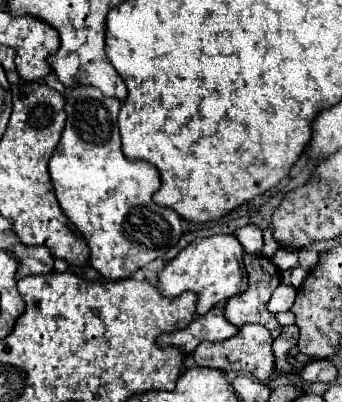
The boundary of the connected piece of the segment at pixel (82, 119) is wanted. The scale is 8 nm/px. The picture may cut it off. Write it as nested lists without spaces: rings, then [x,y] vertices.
[[[95,86],[73,88],[65,98],[67,122],[63,136],[49,160],[49,176],[61,210],[85,238],[91,250],[91,266],[109,280],[129,278],[131,272],[139,270],[155,258],[165,256],[165,252],[181,238],[181,218],[173,210],[161,208],[151,200],[161,186],[157,168],[145,160],[131,162],[121,152],[121,140],[117,132],[119,108],[121,102],[117,98],[105,98]]]

